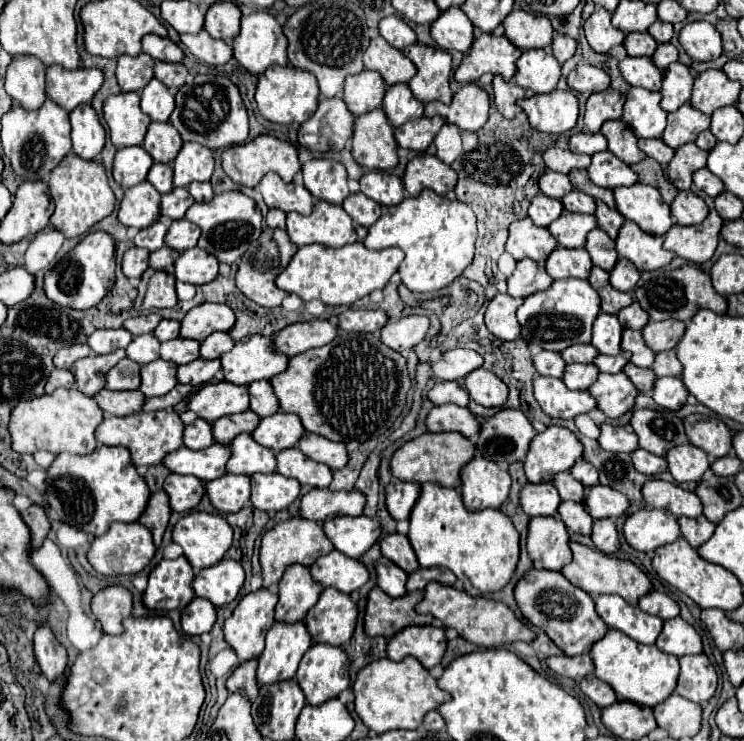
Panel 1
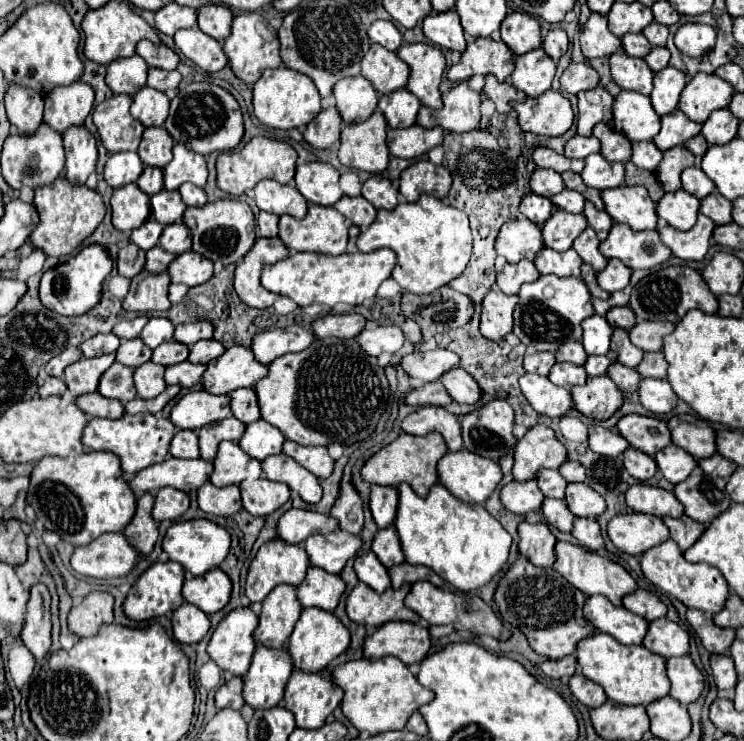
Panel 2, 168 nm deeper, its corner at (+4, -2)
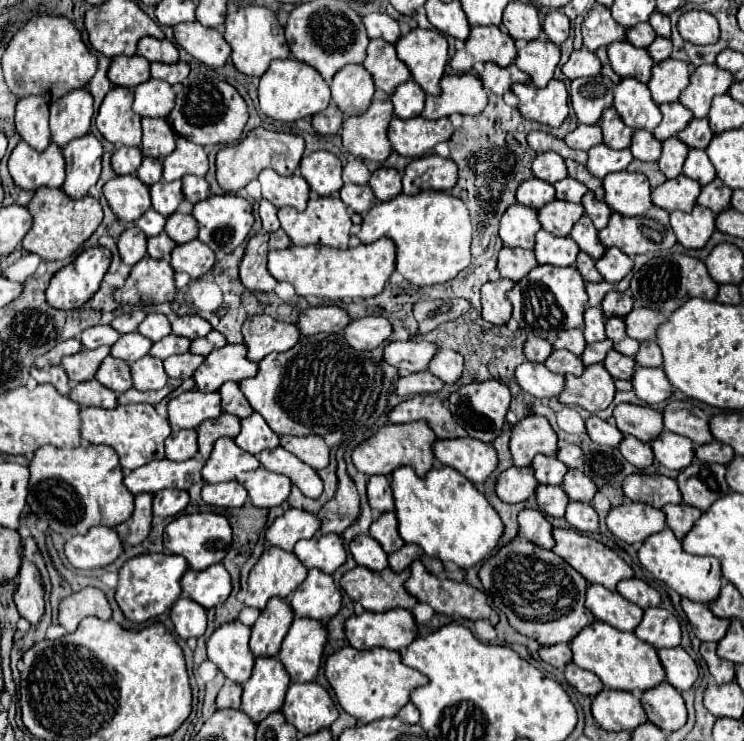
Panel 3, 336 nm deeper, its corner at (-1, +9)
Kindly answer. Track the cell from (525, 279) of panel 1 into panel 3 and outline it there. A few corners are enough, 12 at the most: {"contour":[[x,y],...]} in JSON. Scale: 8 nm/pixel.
{"contour":[[502,247],[498,271],[510,281],[522,279],[536,265],[534,253]]}

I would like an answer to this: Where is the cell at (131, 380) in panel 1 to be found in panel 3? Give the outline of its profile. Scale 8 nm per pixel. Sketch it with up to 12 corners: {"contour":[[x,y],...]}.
{"contour":[[108,355],[96,379],[114,393],[132,387],[130,365]]}

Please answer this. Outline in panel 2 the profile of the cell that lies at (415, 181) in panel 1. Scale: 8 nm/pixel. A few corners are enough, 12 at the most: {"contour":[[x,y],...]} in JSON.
{"contour":[[417,160],[401,172],[407,202],[421,194],[445,198],[451,174],[445,166]]}

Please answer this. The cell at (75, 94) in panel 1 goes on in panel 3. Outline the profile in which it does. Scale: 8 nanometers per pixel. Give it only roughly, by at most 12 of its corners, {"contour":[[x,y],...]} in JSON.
{"contour":[[74,89],[50,105],[52,141],[88,133],[92,95]]}

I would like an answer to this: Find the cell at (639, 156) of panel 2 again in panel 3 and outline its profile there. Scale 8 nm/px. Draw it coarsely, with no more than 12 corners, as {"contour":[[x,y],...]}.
{"contour":[[646,129],[634,131],[630,151],[640,161],[658,161],[662,143]]}

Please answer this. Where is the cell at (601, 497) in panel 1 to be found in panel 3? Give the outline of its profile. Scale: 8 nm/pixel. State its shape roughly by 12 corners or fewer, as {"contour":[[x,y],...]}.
{"contour":[[568,469],[562,489],[568,499],[588,503],[596,485],[578,469]]}

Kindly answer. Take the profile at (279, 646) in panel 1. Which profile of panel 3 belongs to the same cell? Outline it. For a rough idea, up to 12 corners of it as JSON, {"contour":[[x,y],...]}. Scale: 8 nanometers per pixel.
{"contour":[[276,657],[256,659],[242,711],[282,709],[290,677]]}

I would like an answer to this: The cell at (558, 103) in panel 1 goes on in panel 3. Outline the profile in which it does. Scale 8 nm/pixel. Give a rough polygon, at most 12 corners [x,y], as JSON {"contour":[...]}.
{"contour":[[552,79],[544,89],[516,83],[518,111],[560,127],[570,111],[568,91]]}

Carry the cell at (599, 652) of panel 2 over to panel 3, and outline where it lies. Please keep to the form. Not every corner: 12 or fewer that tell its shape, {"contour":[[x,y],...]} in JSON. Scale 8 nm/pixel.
{"contour":[[594,621],[572,661],[640,695],[666,675],[652,645]]}

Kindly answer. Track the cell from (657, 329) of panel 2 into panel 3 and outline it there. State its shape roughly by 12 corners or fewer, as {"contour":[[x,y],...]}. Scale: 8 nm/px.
{"contour":[[632,309],[624,323],[636,341],[656,339],[662,311]]}

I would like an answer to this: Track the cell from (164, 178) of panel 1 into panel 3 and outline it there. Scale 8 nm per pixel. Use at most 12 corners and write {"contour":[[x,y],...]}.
{"contour":[[144,157],[138,177],[150,187],[162,179],[162,161]]}

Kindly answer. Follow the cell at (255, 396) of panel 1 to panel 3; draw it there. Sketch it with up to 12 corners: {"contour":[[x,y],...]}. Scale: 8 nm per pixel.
{"contour":[[238,383],[220,387],[222,411],[240,419],[252,415]]}

